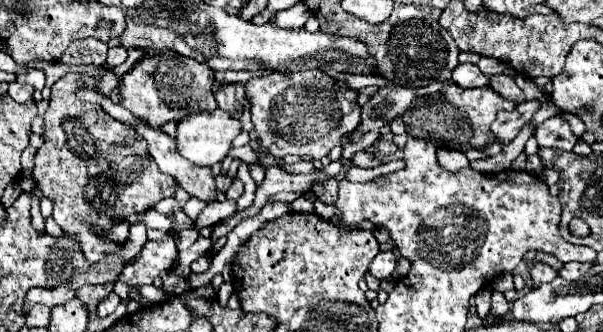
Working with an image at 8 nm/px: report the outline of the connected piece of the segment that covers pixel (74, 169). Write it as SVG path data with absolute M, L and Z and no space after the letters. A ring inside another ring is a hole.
M108 64L100 68L104 70L102 78L70 72L54 84L50 106L44 114L46 142L34 158L34 180L44 196L56 204L52 218L78 242L80 252L92 264L124 248L122 242L108 236L118 224L116 216L126 218L134 212L144 212L154 202L174 197L176 189L174 178L156 168L146 140L134 128L112 120L98 104L78 98L78 90L82 88L98 90L104 98L110 98L112 90L120 86L122 78ZM92 228L98 228L98 232Z

